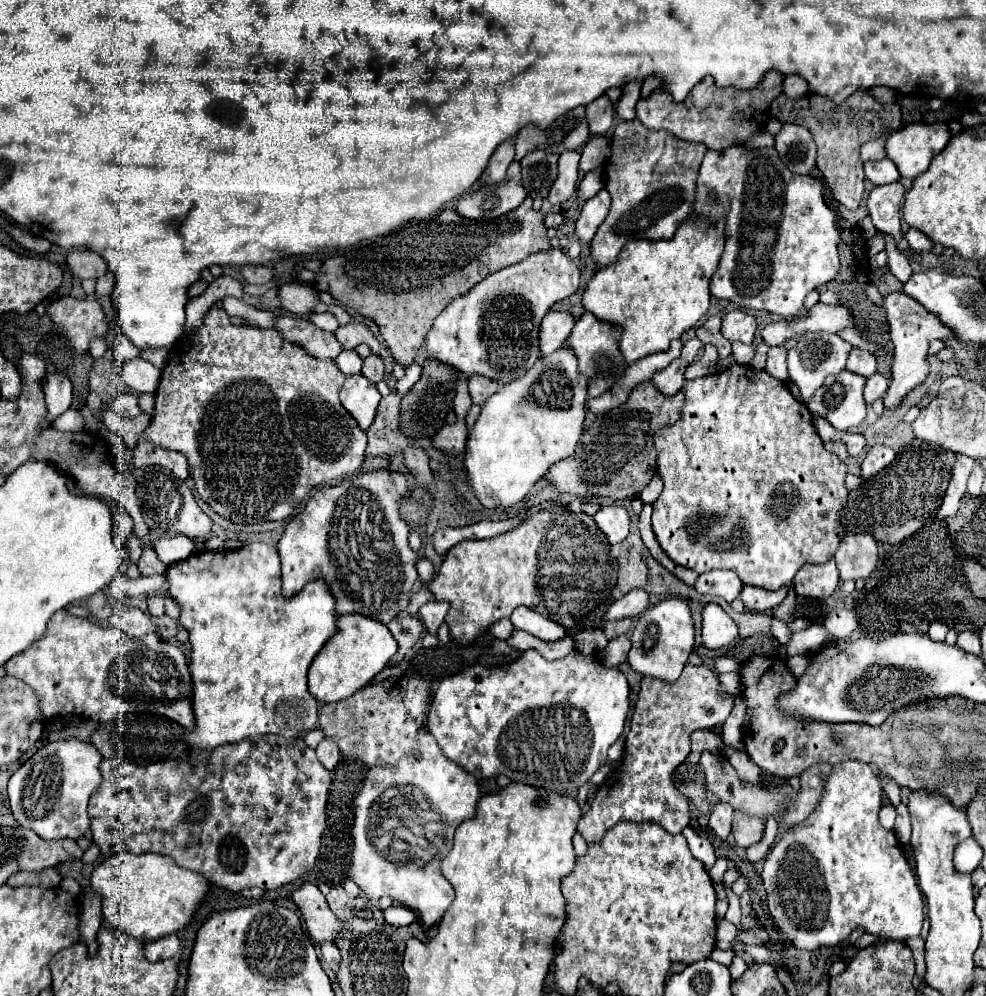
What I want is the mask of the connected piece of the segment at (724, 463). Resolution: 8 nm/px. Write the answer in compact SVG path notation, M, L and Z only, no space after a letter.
M734 364L734 366L730 366L730 368L722 370L722 372L690 380L690 382L684 384L682 392L686 396L686 404L684 404L680 420L676 424L672 424L670 428L662 428L660 432L654 434L654 448L658 452L658 460L656 460L658 476L664 482L664 490L662 490L660 498L654 502L654 514L652 514L652 506L646 504L642 508L642 512L640 512L640 516L638 516L638 528L642 532L642 540L644 540L646 548L650 550L650 554L666 570L670 570L674 576L678 576L688 586L694 586L694 580L702 572L716 570L716 568L728 568L728 570L734 570L744 584L760 586L760 588L766 588L766 590L778 590L778 588L782 588L786 584L792 584L796 572L804 564L822 564L822 562L826 562L836 552L836 548L838 548L838 544L840 544L840 540L844 536L844 528L840 524L840 510L844 508L846 496L848 496L848 490L844 486L844 478L846 478L848 470L846 470L846 464L840 462L836 454L830 454L830 452L824 450L824 444L822 444L822 440L820 440L820 436L818 436L818 432L814 428L812 414L808 412L806 404L798 402L782 380L772 378L764 370L756 370L752 366L742 366L742 364L740 366Z

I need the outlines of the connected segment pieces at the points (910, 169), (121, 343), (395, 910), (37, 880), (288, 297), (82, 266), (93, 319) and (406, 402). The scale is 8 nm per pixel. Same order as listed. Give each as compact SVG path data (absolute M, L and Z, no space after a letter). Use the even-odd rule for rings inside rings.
M946 122L908 124L890 134L886 154L894 160L902 178L916 178L928 170L930 160L942 152L950 136Z
M120 333L112 343L112 354L117 362L123 363L140 354L140 350L130 342L128 337Z
M390 906L384 912L384 918L386 918L386 922L390 922L394 926L406 926L416 920L416 912L412 912L410 908L404 908L404 906Z
M44 868L40 872L16 872L8 878L8 886L40 886L46 890L60 886L60 874L54 868Z
M294 282L280 286L278 300L280 308L288 314L310 314L312 306L318 302L318 294L310 286Z
M76 248L76 250L68 252L66 264L68 264L70 272L74 276L82 278L82 280L84 278L100 278L106 272L106 268L108 268L104 258L100 258L96 252L86 250L86 248L84 250Z
M64 296L50 304L48 314L52 316L56 330L64 332L64 336L70 340L70 346L78 352L86 352L90 338L104 336L108 330L104 312L92 298L76 300L72 296Z
M426 360L422 366L420 380L402 398L402 404L400 404L400 428L402 428L402 432L412 436L412 438L434 436L446 424L446 414L454 406L454 386L456 386L456 380L460 376L462 374L458 374L452 366L440 364L436 360Z

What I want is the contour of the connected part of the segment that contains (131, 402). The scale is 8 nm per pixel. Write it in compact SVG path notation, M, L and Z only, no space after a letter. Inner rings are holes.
M122 394L122 396L118 396L110 408L112 408L114 412L118 412L120 416L126 416L126 418L134 418L134 416L140 414L138 396L132 396L132 394Z

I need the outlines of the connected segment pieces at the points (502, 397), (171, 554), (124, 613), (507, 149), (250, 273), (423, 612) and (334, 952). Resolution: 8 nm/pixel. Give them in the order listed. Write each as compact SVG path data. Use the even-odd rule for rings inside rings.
M558 348L554 354L548 354L512 384L504 384L488 402L482 406L482 414L476 420L474 430L470 430L466 444L466 474L472 482L472 490L476 490L480 502L487 509L496 506L510 508L526 498L530 488L548 472L548 468L568 456L574 454L574 448L584 432L586 418L586 392L588 378L578 374L578 360L572 348Z
M184 535L162 538L154 544L154 550L166 566L185 560L196 551L194 542Z
M126 606L114 608L112 618L108 620L114 628L124 630L130 636L144 636L148 632L156 632L156 626L148 622L148 614L140 610L126 610Z
M514 138L506 140L504 144L500 144L500 148L496 148L496 152L492 154L492 160L488 162L488 168L482 172L478 182L482 186L502 182L512 160L514 160Z
M244 266L242 276L248 284L266 284L274 278L274 270L270 266Z
M436 600L426 602L424 606L420 606L420 612L418 612L420 614L420 620L424 622L424 626L426 626L426 630L430 634L436 634L438 632L440 624L444 622L444 616L446 616L448 608L450 608L448 602L436 602Z
M322 944L322 956L326 962L330 962L330 968L332 970L338 970L340 966L340 950L336 946L330 946L330 944Z

